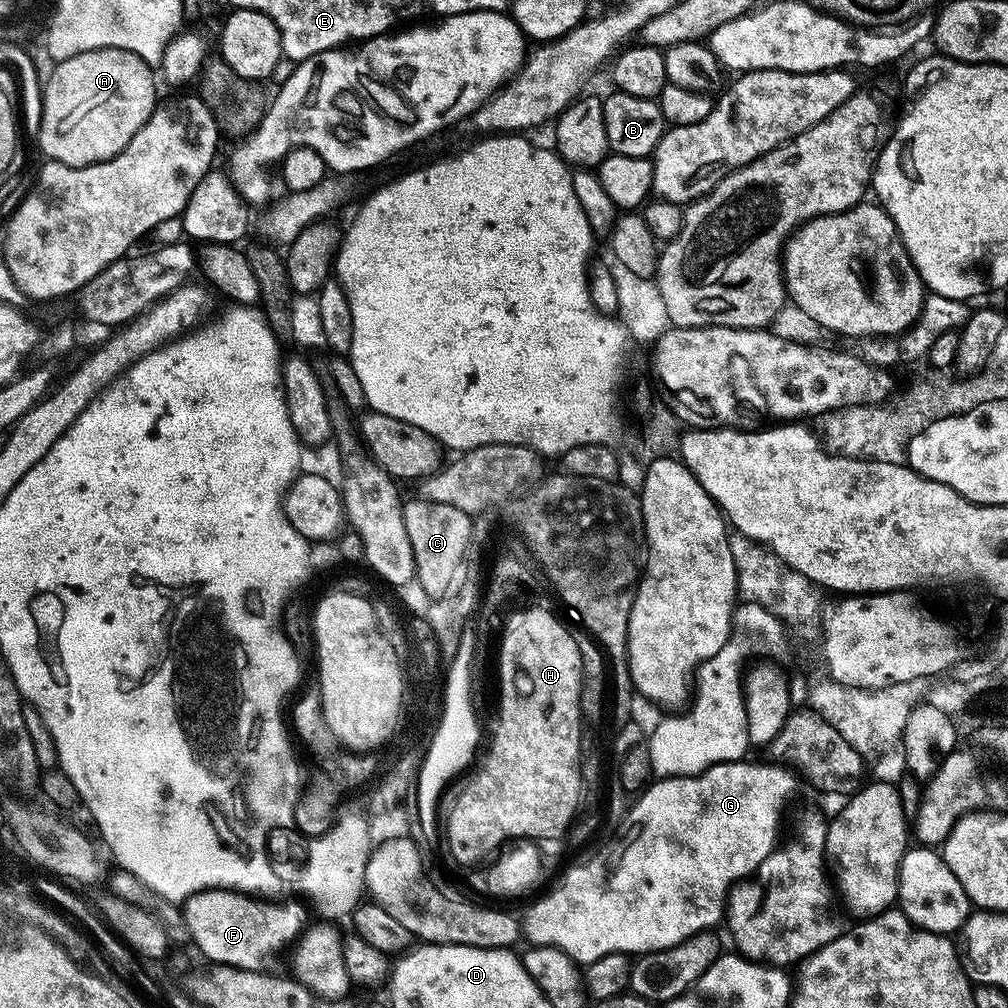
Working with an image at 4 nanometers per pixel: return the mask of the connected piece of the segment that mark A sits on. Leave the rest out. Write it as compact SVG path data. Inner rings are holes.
M99 48L74 58L66 58L55 65L48 80L43 81L43 108L41 110L40 148L48 160L57 160L66 166L81 168L109 160L124 152L134 136L142 130L152 112L158 107L156 100L157 73L153 65L147 64L138 54L117 48Z

